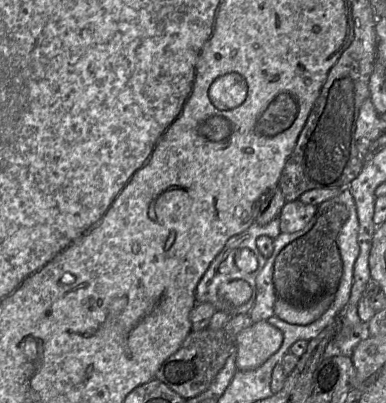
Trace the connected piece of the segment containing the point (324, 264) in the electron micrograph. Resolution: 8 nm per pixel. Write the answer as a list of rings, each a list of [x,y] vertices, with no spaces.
[[[329,203],[319,205],[321,205],[321,208],[319,211],[316,211],[312,220],[313,225],[307,230],[307,233],[297,240],[286,244],[275,259],[272,282],[278,298],[305,305],[324,293],[335,293],[340,283],[343,266],[335,240],[338,236],[339,228],[345,222],[345,219],[333,219],[335,215],[330,215],[332,211],[325,211],[325,207],[329,207]]]

